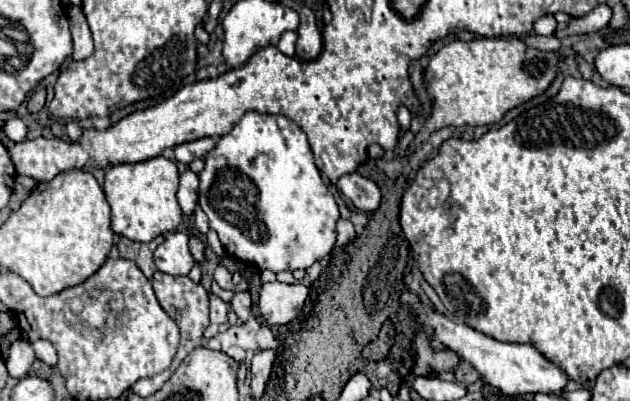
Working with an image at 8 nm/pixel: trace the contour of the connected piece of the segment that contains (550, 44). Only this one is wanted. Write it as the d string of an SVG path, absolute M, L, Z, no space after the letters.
M530 34L524 38L528 46L534 46L534 48L540 48L540 50L558 50L560 48L560 38L556 38L556 34L550 34L550 36L536 36L536 34Z

